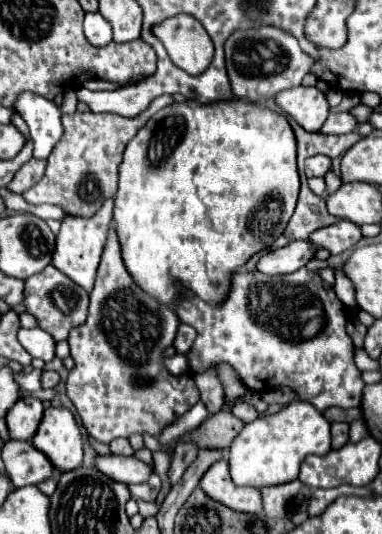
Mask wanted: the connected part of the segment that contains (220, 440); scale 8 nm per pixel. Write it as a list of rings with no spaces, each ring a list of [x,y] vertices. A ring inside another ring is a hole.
[[[219,411],[217,415],[211,415],[209,421],[203,421],[199,427],[185,433],[177,441],[195,441],[199,449],[227,451],[241,429],[243,421],[239,421],[231,411]]]

